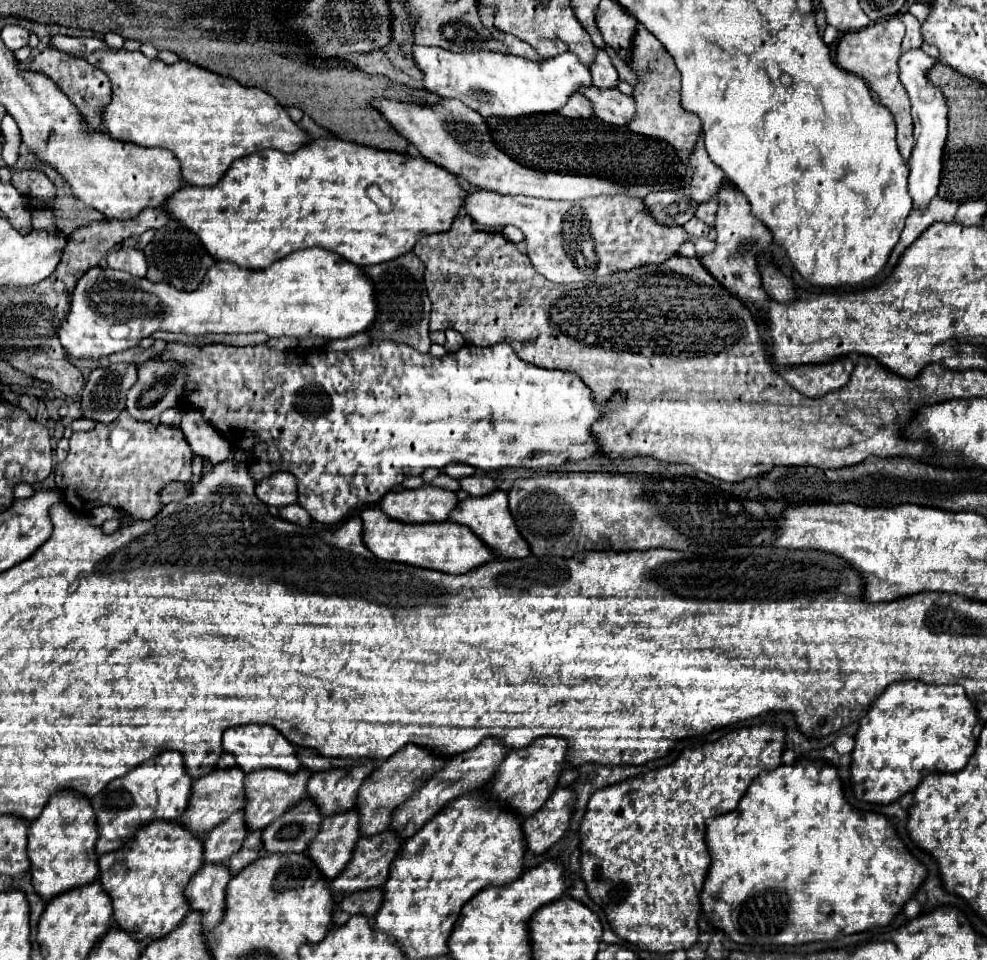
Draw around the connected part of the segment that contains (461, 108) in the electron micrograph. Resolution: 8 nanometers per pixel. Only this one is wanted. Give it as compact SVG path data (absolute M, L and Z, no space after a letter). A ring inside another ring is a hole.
M373 100L373 106L385 114L393 128L399 130L427 160L437 166L449 170L465 178L475 188L493 190L499 194L523 194L523 196L539 196L553 200L579 200L587 196L599 194L619 194L623 188L619 182L605 182L603 178L581 176L581 174L561 174L561 172L543 172L535 168L527 168L515 160L511 160L505 152L493 146L493 140L487 132L485 118L459 100L441 100L435 106L419 106L405 104L395 100Z

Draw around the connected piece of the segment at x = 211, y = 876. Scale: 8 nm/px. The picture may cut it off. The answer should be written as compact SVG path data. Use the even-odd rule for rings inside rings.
M203 864L185 890L191 908L203 912L205 932L213 930L225 916L225 890L229 880L231 872L225 864Z

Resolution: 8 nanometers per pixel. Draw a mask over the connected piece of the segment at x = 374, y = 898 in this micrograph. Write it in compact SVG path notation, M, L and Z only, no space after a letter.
M359 890L357 894L347 894L335 908L333 922L337 926L345 924L353 914L365 914L367 918L373 918L377 910L383 904L383 890Z

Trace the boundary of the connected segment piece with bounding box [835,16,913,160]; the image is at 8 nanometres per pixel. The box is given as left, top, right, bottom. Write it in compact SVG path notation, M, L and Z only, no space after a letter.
M899 16L873 22L863 30L857 32L845 32L843 38L837 44L837 64L853 72L855 76L867 80L867 86L879 96L879 102L891 110L895 122L897 122L897 146L901 156L907 160L913 148L913 118L911 118L911 106L909 106L909 96L905 94L905 88L901 86L899 80L899 58L901 58L901 40L905 34L905 26Z

